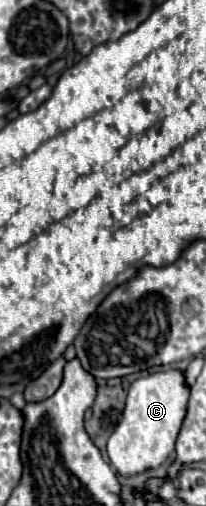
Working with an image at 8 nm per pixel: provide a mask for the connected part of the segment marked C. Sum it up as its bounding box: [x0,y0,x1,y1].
[108,369,188,477]

